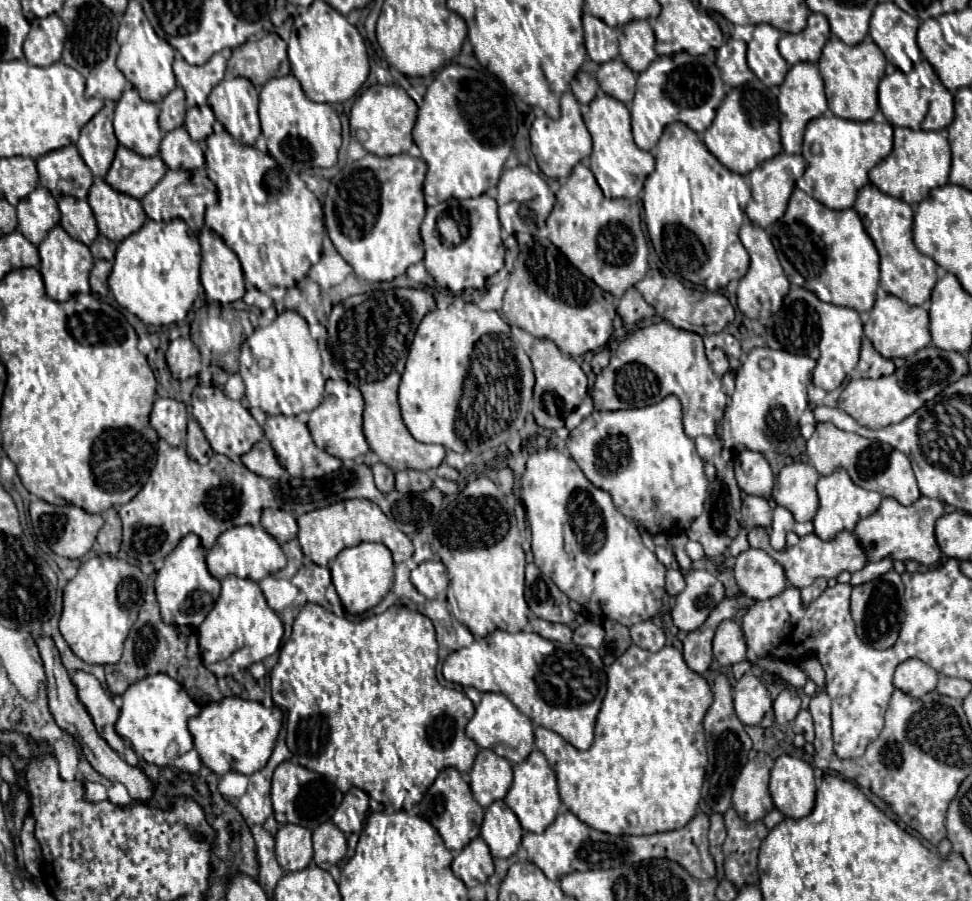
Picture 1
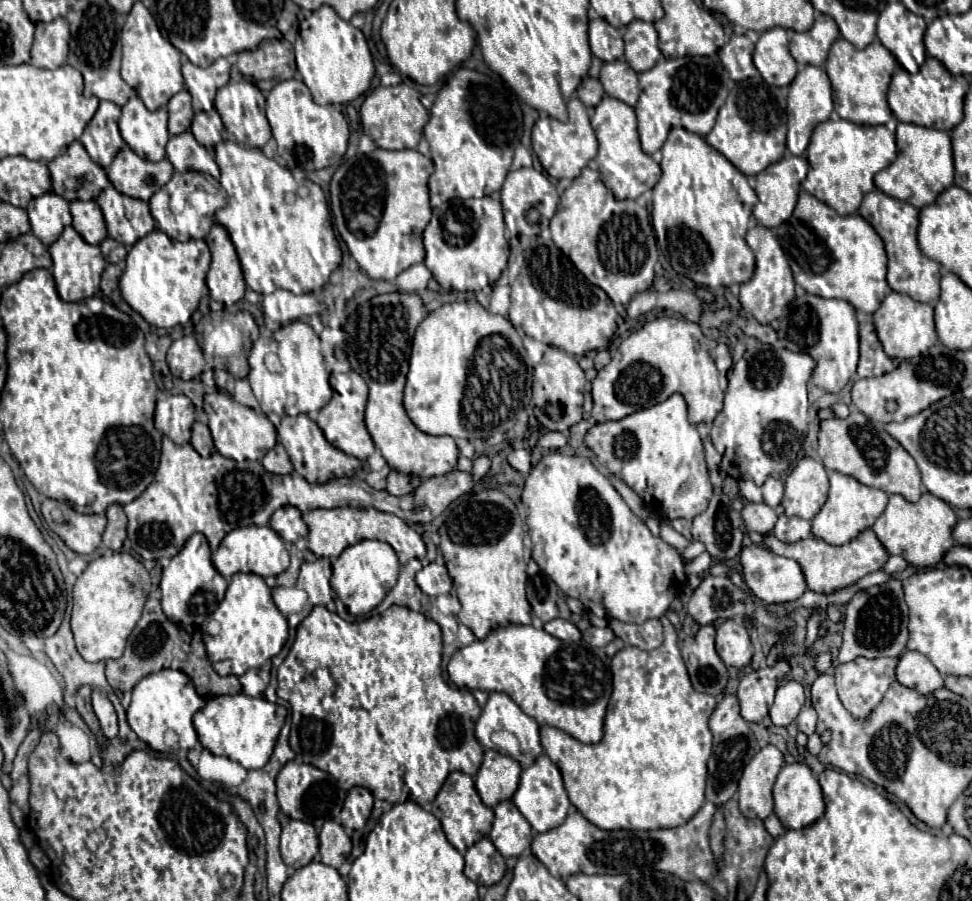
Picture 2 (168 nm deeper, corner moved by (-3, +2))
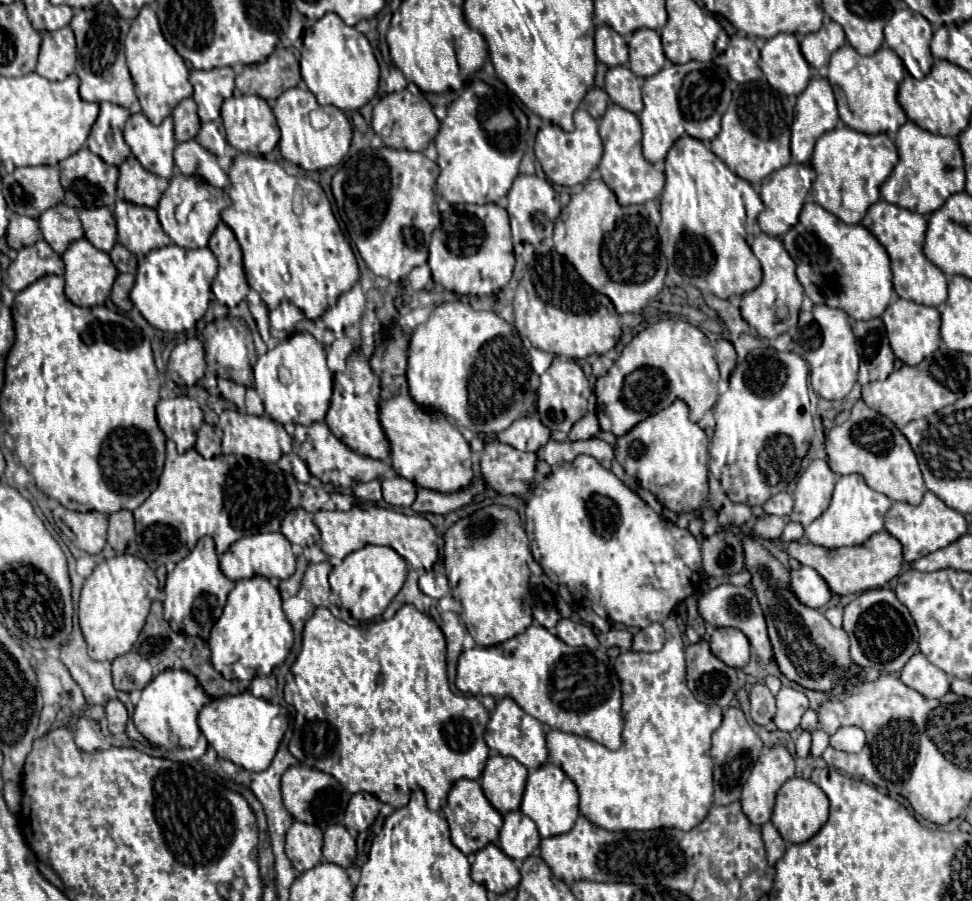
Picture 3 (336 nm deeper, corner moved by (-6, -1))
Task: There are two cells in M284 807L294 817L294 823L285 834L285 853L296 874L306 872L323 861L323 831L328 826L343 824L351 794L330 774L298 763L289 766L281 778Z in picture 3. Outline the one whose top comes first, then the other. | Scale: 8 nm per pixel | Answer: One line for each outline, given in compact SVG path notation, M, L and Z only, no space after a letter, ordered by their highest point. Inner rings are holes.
M300 763L289 766L284 771L281 778L281 795L284 807L294 817L294 821L317 826L323 831L326 831L330 825L343 824L345 810L351 798L351 794L334 776Z
M296 820L287 831L285 853L296 874L322 863L323 830Z

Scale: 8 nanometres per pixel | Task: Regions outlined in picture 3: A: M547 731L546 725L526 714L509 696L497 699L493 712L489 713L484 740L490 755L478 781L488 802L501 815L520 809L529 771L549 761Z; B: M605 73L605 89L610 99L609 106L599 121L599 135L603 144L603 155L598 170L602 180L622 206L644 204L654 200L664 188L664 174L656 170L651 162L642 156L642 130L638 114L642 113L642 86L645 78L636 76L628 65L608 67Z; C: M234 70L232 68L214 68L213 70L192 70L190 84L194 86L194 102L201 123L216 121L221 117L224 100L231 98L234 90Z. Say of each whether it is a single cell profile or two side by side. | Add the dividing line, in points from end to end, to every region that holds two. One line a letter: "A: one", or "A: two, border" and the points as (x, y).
A: two, border (490, 752), (494, 751), (502, 755), (514, 757), (528, 771)
B: two, border (610, 102), (617, 103), (636, 115)
C: one

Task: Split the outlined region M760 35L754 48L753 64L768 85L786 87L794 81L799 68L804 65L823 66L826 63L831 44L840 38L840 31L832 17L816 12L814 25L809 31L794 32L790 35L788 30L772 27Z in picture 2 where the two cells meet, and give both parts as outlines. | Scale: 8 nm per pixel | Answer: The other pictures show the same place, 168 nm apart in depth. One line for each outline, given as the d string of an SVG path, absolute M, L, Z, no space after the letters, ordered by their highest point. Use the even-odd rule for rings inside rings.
M816 12L814 25L809 31L791 33L789 51L799 68L804 65L823 66L831 44L837 38L840 38L837 23L829 15Z
M772 27L760 35L752 58L758 74L768 85L790 86L799 70L789 51L790 32L781 27Z

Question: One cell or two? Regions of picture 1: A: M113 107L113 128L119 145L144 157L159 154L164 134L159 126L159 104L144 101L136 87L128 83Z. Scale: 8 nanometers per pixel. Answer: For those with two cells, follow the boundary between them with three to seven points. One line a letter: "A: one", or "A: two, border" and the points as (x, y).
A: one

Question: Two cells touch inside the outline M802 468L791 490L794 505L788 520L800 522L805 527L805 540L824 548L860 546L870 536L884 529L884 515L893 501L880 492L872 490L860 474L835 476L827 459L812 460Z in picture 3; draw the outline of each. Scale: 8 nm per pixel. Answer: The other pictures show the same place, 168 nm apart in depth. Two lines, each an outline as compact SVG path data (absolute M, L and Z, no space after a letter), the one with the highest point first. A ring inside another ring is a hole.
M827 459L812 460L810 466L802 468L799 477L793 482L796 490L791 490L794 505L788 520L809 526L813 520L828 508L833 496L836 476L828 466Z
M860 474L836 476L830 504L822 515L805 527L805 540L830 549L860 546L870 536L884 529L884 515L892 503L888 496L869 488Z

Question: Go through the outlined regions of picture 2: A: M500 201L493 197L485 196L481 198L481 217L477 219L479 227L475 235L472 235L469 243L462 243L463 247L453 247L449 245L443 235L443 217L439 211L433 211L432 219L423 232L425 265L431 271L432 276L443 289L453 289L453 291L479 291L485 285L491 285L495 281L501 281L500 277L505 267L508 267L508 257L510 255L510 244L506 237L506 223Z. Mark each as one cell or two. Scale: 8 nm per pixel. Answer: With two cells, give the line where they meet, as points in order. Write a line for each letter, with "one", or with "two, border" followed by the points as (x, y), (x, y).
A: one

